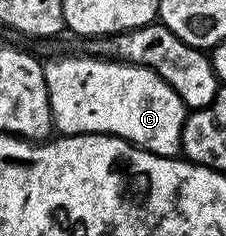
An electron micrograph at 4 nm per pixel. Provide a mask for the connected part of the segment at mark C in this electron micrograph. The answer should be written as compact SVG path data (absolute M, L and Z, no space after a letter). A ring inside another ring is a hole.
M95 55L83 56L60 57L57 61L44 65L46 91L55 132L60 135L107 133L110 137L121 137L132 145L139 145L159 157L176 157L181 152L184 120L190 112L188 106L182 103L178 91L174 91L174 87L170 87L166 79L144 65L132 65L129 61L113 61Z

